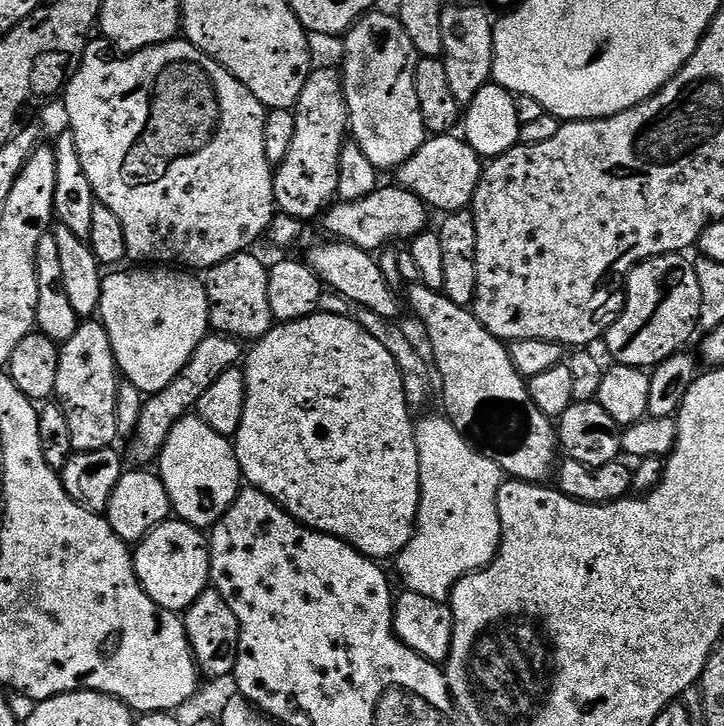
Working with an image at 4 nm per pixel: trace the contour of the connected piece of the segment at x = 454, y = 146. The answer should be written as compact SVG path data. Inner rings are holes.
M456 134L432 136L398 170L399 187L410 190L428 205L429 209L440 211L440 214L462 212L476 198L482 175L482 157L468 145L467 140Z

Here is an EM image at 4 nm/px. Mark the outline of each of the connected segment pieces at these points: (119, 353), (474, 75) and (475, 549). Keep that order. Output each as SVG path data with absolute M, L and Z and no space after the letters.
M140 266L135 269L137 272L120 272L124 270L112 270L104 276L102 282L102 298L100 299L100 311L98 313L99 323L103 324L104 329L108 331L110 338L110 346L116 355L116 367L119 375L130 381L134 386L138 386L138 390L145 394L161 392L166 390L166 386L170 386L170 382L174 382L174 378L180 376L187 364L192 361L192 355L197 346L203 342L204 337L209 335L210 325L208 322L208 299L206 298L206 290L204 289L203 279L199 275L193 274L188 270L177 270L172 266Z
M449 3L442 14L442 59L446 66L446 78L450 78L450 90L454 90L454 98L461 106L468 105L474 94L492 80L493 27L493 17L488 17L484 8Z
M444 414L428 416L425 420L417 419L414 424L414 431L416 434L416 445L418 446L418 458L420 459L420 509L416 515L416 533L410 538L408 545L395 557L394 565L396 564L397 570L400 571L400 576L404 579L403 587L407 591L426 594L426 598L447 601L452 595L453 586L462 577L470 575L471 572L478 572L481 568L488 567L500 551L500 519L498 518L496 499L498 498L500 485L504 483L506 476L494 461L484 456L478 447L470 444L468 439L455 428Z

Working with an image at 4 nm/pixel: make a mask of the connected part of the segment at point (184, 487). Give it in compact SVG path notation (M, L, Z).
M196 414L177 420L170 430L160 452L158 475L166 486L173 513L201 530L210 530L227 514L242 487L240 463L236 461L233 441L215 432Z

